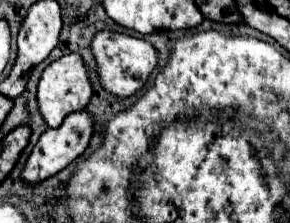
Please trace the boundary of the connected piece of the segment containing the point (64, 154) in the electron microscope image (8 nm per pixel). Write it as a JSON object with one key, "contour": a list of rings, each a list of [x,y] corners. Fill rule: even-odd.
{"contour":[[[76,111],[76,113],[70,113],[64,123],[56,129],[48,129],[46,133],[40,135],[38,143],[34,145],[24,169],[22,169],[22,181],[28,183],[28,185],[36,185],[38,181],[44,181],[52,175],[56,175],[58,171],[62,171],[68,163],[72,163],[78,155],[84,153],[84,149],[88,147],[88,141],[92,137],[92,119],[86,111]]]}

